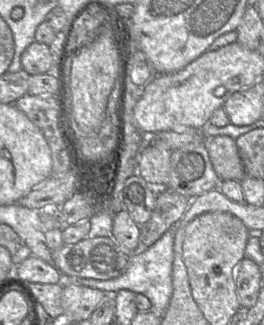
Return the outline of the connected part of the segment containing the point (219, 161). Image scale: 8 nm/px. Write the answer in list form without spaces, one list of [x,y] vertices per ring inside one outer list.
[[[218,135],[205,137],[205,147],[220,180],[239,180],[245,176],[235,139]]]

